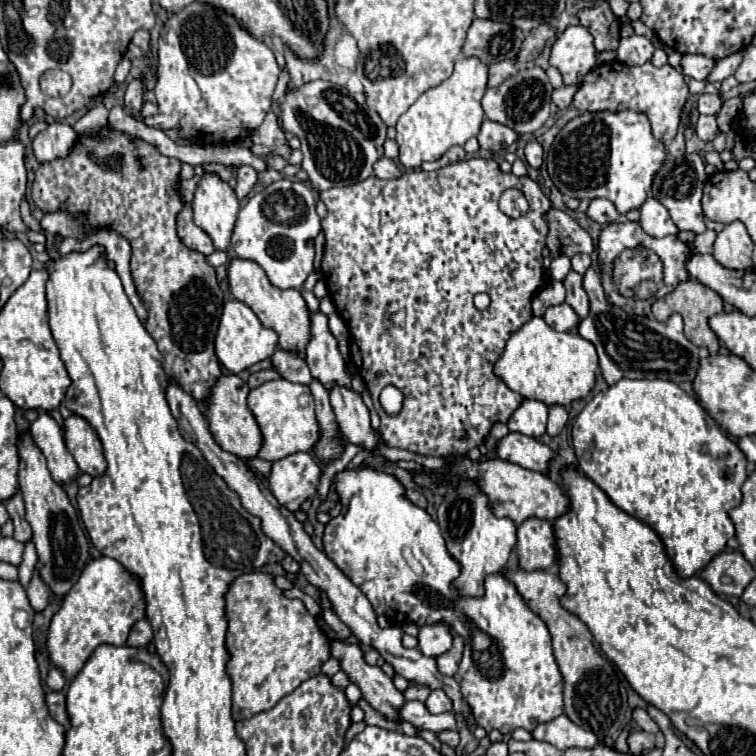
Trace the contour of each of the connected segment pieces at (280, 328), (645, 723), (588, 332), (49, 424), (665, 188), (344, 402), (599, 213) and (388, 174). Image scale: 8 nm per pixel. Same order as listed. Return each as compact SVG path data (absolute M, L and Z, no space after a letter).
M240 257L230 259L228 283L230 283L230 293L238 301L246 303L256 313L256 317L262 321L264 327L270 327L278 333L282 349L298 351L298 355L304 357L306 337L310 337L310 313L308 313L306 301L302 299L300 291L274 287L258 263L250 259L240 259Z
M634 707L634 709L632 709L632 719L634 719L644 731L648 731L648 733L658 733L658 725L650 719L650 715L648 715L644 709Z
M592 267L582 275L582 287L590 297L590 315L580 323L578 333L596 347L600 371L608 385L614 385L622 377L692 383L700 357L698 347L684 337L680 315L672 315L666 323L660 323L654 317L636 317L626 313L608 301L600 275Z
M40 413L40 417L30 425L30 433L32 433L36 445L46 455L48 469L50 469L54 481L60 485L76 481L80 469L78 469L74 457L70 457L70 453L64 445L62 429L54 421L54 417L48 413Z
M668 153L666 161L662 163L662 167L656 171L654 179L652 179L652 189L650 189L650 197L656 197L670 213L672 221L676 223L676 227L680 231L694 231L694 233L704 233L706 225L704 225L704 213L702 213L702 187L704 187L704 179L708 175L704 173L704 159L698 153L686 153L682 157L672 157Z
M334 385L330 389L330 405L336 415L336 423L348 443L356 443L366 449L376 447L376 443L380 441L378 431L370 427L368 409L352 387Z
M592 199L590 205L588 205L586 215L588 215L592 221L600 223L600 225L608 225L608 223L616 221L618 211L614 209L614 205L610 205L608 199Z
M380 157L376 163L374 163L374 177L378 179L396 179L400 177L402 171L398 169L398 165L388 159L388 157Z

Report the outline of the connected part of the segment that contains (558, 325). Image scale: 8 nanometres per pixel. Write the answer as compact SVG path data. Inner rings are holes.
M561 303L559 305L550 306L546 309L544 313L544 321L556 329L556 331L572 331L577 328L580 323L580 319L572 307L567 303ZM562 307L562 309L560 309Z

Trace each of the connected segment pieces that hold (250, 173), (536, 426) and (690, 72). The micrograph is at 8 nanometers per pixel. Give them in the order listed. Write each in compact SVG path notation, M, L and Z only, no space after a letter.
M242 165L242 167L236 169L236 179L238 179L238 185L236 185L236 197L242 201L242 199L252 191L252 187L256 185L258 173L256 173L250 165Z
M524 399L520 407L510 415L506 425L510 431L518 431L528 437L540 437L546 431L546 417L548 407L542 401Z
M682 55L682 73L692 79L706 79L714 67L714 61L704 55Z

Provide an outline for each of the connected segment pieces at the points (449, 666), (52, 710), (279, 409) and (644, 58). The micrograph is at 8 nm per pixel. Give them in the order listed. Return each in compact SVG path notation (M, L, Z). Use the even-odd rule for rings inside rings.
M454 635L454 641L452 641L452 647L442 653L440 657L436 657L436 663L438 663L438 671L442 675L454 675L458 671L458 665L460 665L460 659L462 659L462 651L464 651L464 639L460 635Z
M50 691L46 693L46 705L48 705L48 713L54 721L58 721L64 729L68 729L68 715L66 715L66 697L60 691Z
M286 379L266 381L266 383L258 385L256 389L250 389L248 407L250 407L252 415L256 417L260 431L262 431L262 447L258 451L260 459L266 459L272 463L272 461L278 461L278 457L286 457L286 455L296 453L296 451L310 451L314 447L314 443L318 441L318 421L314 415L314 397L312 397L308 385L290 383Z
M632 35L626 39L620 39L618 45L618 61L626 65L644 65L652 59L654 45L640 35Z

